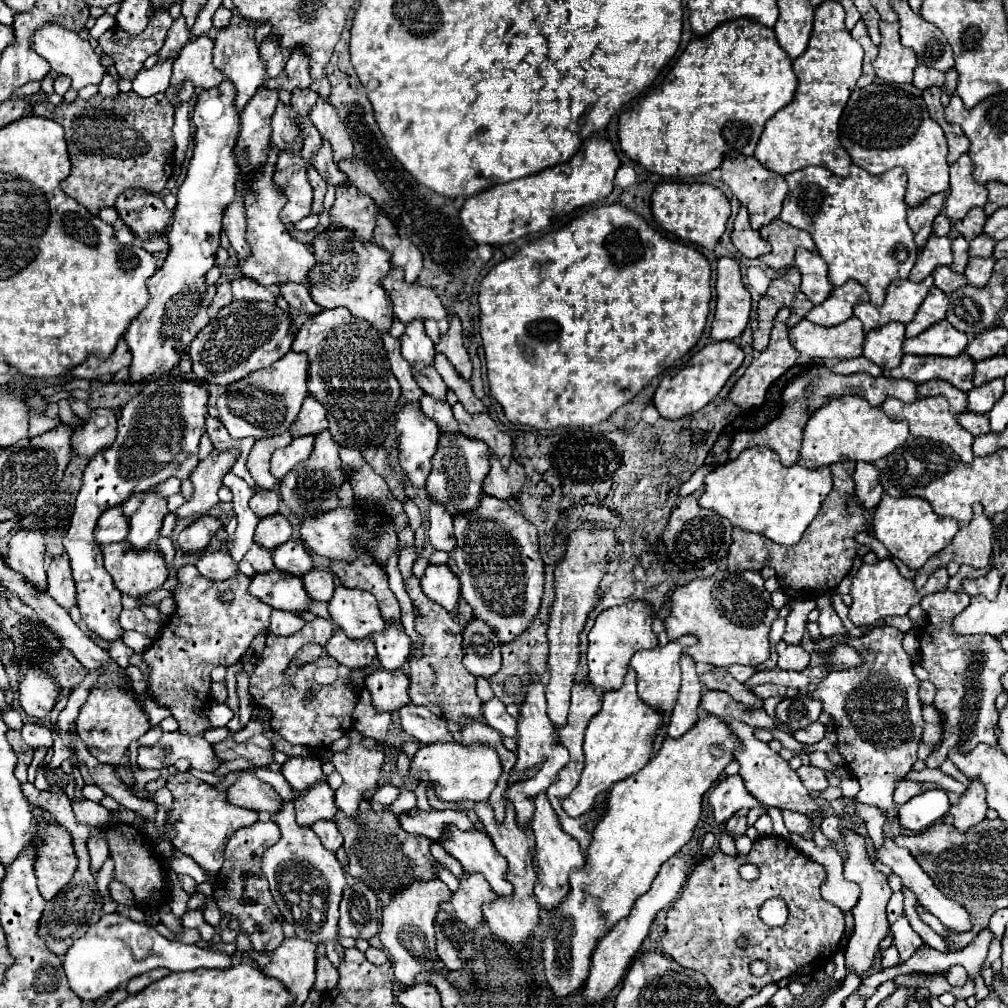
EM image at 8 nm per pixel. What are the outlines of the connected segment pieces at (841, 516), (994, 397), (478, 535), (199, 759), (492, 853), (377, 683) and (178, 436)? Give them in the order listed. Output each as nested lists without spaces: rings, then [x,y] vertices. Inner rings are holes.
[[[841,461],[831,465],[833,473],[833,489],[823,501],[823,511],[819,511],[815,523],[807,527],[803,539],[795,547],[783,547],[779,543],[771,543],[765,535],[755,535],[743,529],[733,529],[733,543],[727,553],[729,571],[761,571],[765,565],[777,571],[779,585],[787,597],[797,597],[813,589],[813,597],[831,593],[843,577],[851,571],[853,557],[861,547],[855,543],[855,535],[865,531],[867,523],[873,521],[873,511],[865,511],[855,495],[855,483],[851,479],[855,471],[853,461]]]
[[[995,379],[989,381],[981,387],[973,387],[967,397],[969,397],[969,411],[973,413],[989,413],[991,407],[1001,399],[1001,395],[1005,393],[1003,389],[1003,379]]]
[[[483,493],[479,497],[479,507],[475,511],[467,511],[467,515],[455,517],[455,539],[457,547],[449,551],[447,567],[459,577],[461,581],[461,597],[471,605],[473,615],[485,621],[501,643],[513,641],[519,633],[523,633],[531,619],[537,615],[541,597],[543,597],[543,561],[539,557],[539,541],[537,531],[517,513],[509,501],[491,497]]]
[[[179,731],[163,733],[159,743],[151,747],[139,747],[137,763],[143,769],[165,769],[181,757],[187,757],[197,771],[215,771],[221,765],[221,761],[215,759],[209,741],[195,739]]]
[[[447,825],[449,837],[443,841],[443,847],[453,855],[465,871],[483,873],[487,883],[497,895],[511,895],[511,883],[507,883],[507,859],[497,853],[491,839],[479,831],[461,831],[455,825]]]
[[[375,669],[365,677],[365,689],[371,693],[377,711],[397,711],[409,703],[409,677],[401,669]]]
[[[179,367],[167,375],[153,377],[129,403],[121,407],[115,443],[109,449],[99,451],[85,467],[83,487],[77,495],[75,513],[63,545],[73,567],[81,617],[85,625],[105,641],[115,641],[123,635],[119,625],[119,613],[123,607],[121,591],[113,585],[111,575],[103,567],[101,545],[97,545],[93,537],[97,519],[103,511],[121,505],[137,489],[139,493],[149,491],[169,477],[181,481],[189,479],[191,471],[199,465],[199,439],[207,419],[207,399],[207,385],[183,377]]]

